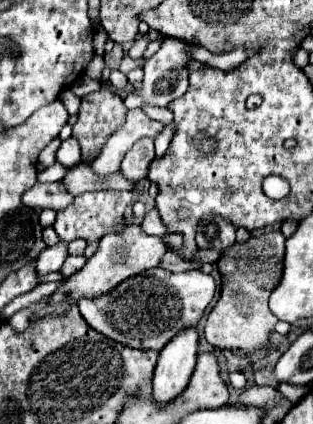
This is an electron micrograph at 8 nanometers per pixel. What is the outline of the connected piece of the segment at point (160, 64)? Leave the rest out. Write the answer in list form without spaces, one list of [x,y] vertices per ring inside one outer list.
[[[166,37],[162,41],[162,47],[160,51],[148,59],[144,63],[144,85],[142,85],[142,91],[132,91],[126,99],[124,99],[124,105],[126,109],[136,109],[136,107],[142,107],[142,103],[148,103],[148,105],[158,105],[158,107],[166,107],[170,101],[182,97],[186,93],[186,87],[188,87],[188,67],[186,63],[192,61],[192,55],[188,53],[190,45],[188,43],[182,43],[178,39],[170,39]]]

